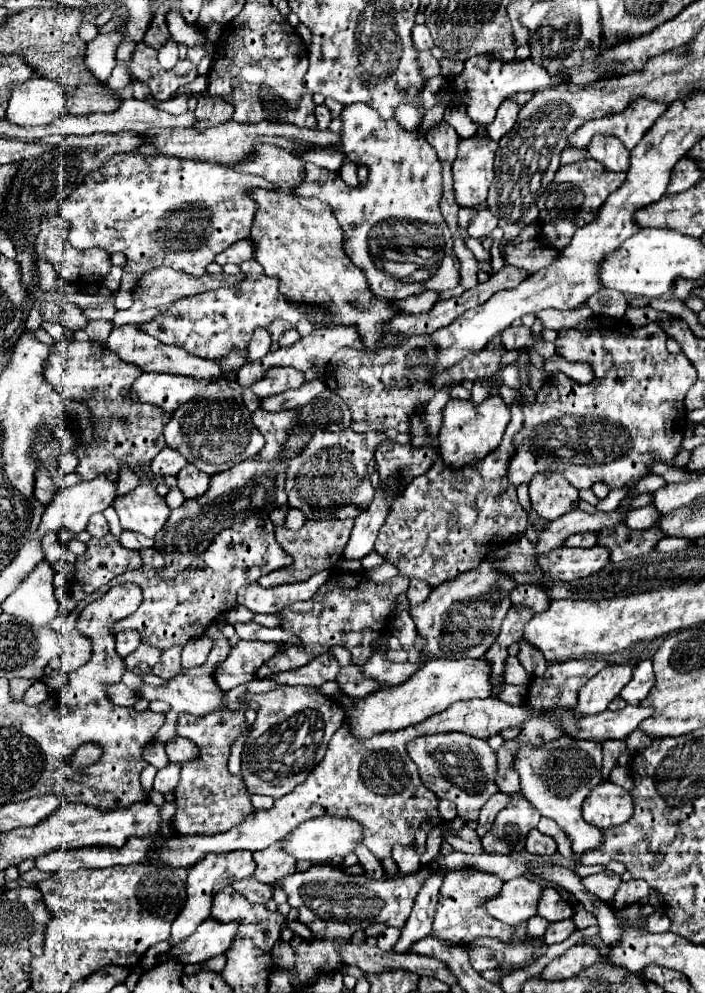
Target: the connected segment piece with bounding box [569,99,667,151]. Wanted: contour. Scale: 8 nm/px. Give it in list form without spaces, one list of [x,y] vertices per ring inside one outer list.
[[[639,99],[621,113],[615,113],[603,119],[593,119],[581,125],[569,137],[569,145],[573,149],[587,151],[595,135],[611,135],[611,137],[617,137],[631,151],[643,139],[643,135],[651,129],[651,125],[659,119],[659,115],[663,115],[663,111],[667,111],[665,103]]]

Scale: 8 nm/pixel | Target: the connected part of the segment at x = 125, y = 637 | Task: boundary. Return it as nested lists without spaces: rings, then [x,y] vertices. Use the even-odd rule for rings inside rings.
[[[121,631],[115,635],[115,639],[117,639],[117,651],[121,657],[127,657],[129,653],[133,653],[141,643],[139,631]]]

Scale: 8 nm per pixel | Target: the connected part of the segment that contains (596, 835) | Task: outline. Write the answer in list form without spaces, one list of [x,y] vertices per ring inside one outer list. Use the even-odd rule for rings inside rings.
[[[561,735],[553,741],[541,743],[539,747],[535,747],[533,743],[521,743],[513,761],[513,769],[519,775],[521,797],[527,799],[543,817],[553,819],[571,837],[573,857],[577,861],[587,851],[597,849],[605,841],[603,831],[591,827],[581,817],[583,799],[593,791],[595,785],[603,781],[601,743],[571,739],[569,735]]]

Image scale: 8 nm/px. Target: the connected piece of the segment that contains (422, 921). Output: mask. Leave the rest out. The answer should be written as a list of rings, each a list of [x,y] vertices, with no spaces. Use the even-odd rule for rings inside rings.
[[[435,871],[427,877],[419,895],[415,897],[413,911],[411,911],[403,931],[401,931],[401,937],[399,937],[397,945],[393,947],[395,951],[405,953],[411,943],[415,943],[415,941],[419,941],[419,939],[423,939],[425,935],[431,933],[431,923],[433,923],[441,883],[443,883],[443,873],[441,871]]]

